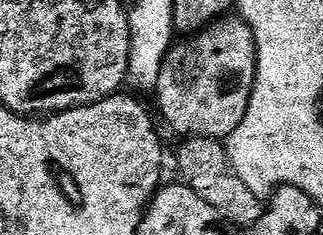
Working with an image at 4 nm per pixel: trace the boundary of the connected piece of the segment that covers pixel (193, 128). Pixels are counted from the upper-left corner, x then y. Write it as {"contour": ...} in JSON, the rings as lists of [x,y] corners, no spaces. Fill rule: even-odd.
{"contour":[[[220,17],[214,23],[203,28],[202,31],[192,34],[184,43],[176,42],[168,51],[167,56],[159,64],[159,74],[155,76],[155,85],[153,95],[159,98],[159,111],[163,114],[163,119],[176,131],[177,134],[183,135],[179,137],[194,137],[197,139],[214,139],[216,141],[226,140],[227,136],[233,133],[233,129],[237,129],[237,125],[245,117],[247,112],[247,102],[251,96],[251,87],[255,84],[255,38],[249,29],[249,25],[242,17]]]}

